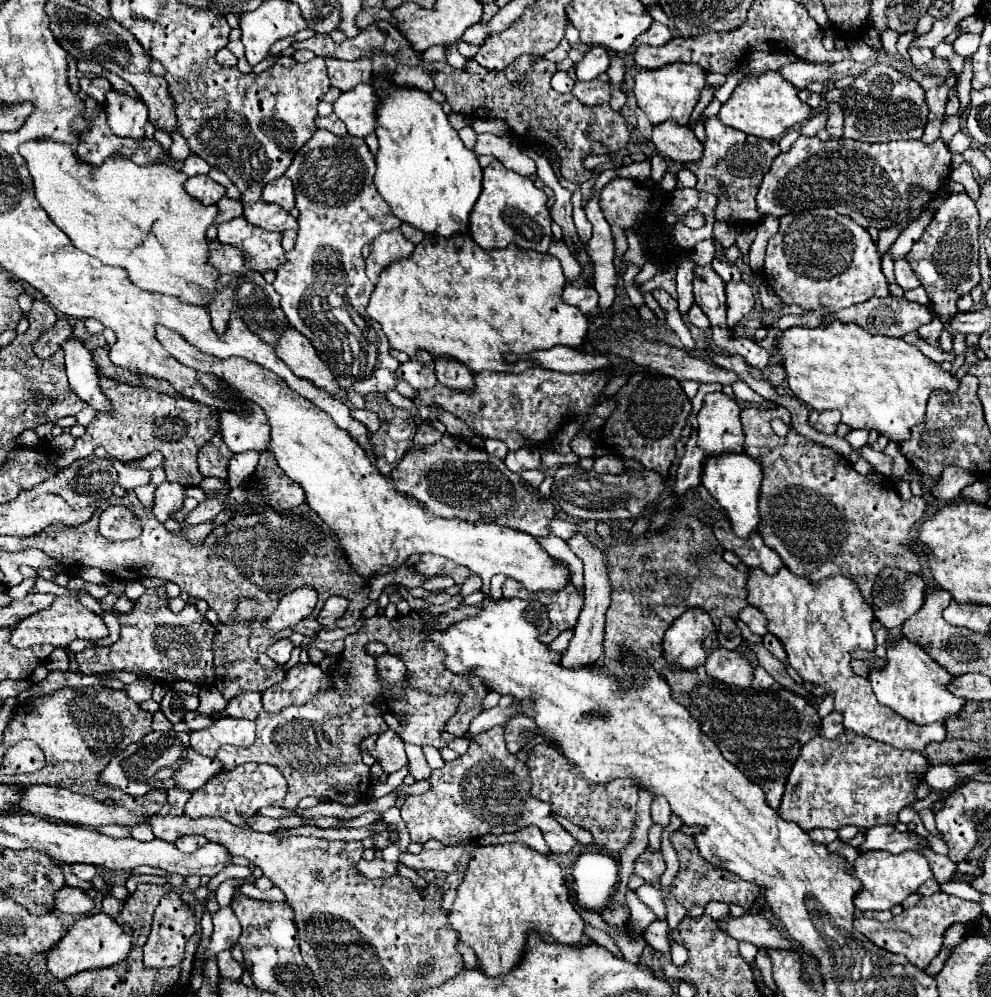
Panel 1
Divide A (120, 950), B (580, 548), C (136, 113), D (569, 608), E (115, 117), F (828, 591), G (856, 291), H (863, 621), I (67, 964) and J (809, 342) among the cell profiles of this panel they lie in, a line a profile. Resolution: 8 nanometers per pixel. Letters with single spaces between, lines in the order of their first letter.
A I
B
C E
D
F H
G
J

